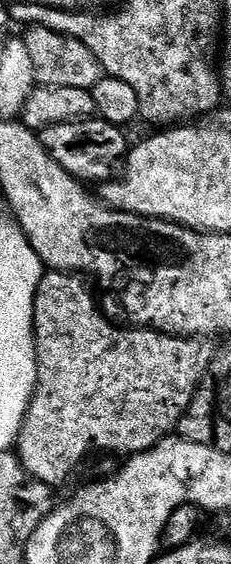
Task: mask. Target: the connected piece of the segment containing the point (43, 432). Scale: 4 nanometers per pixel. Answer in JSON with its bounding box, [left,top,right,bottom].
[17,272,215,488]

